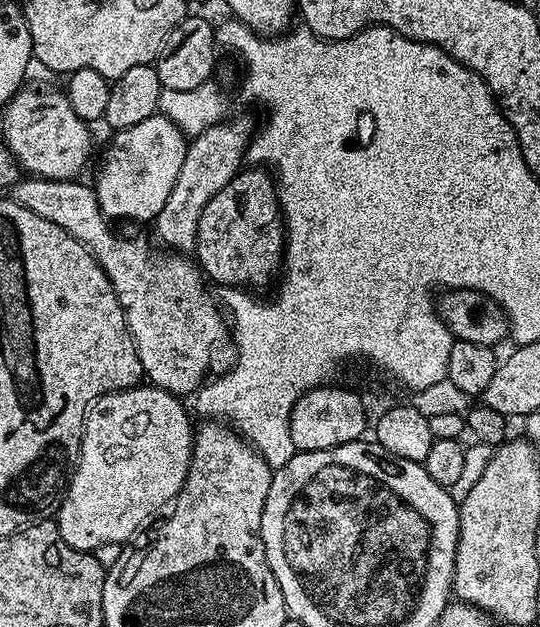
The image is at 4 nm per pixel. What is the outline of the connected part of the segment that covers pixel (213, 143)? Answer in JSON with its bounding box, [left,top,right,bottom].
[152,115,256,253]

